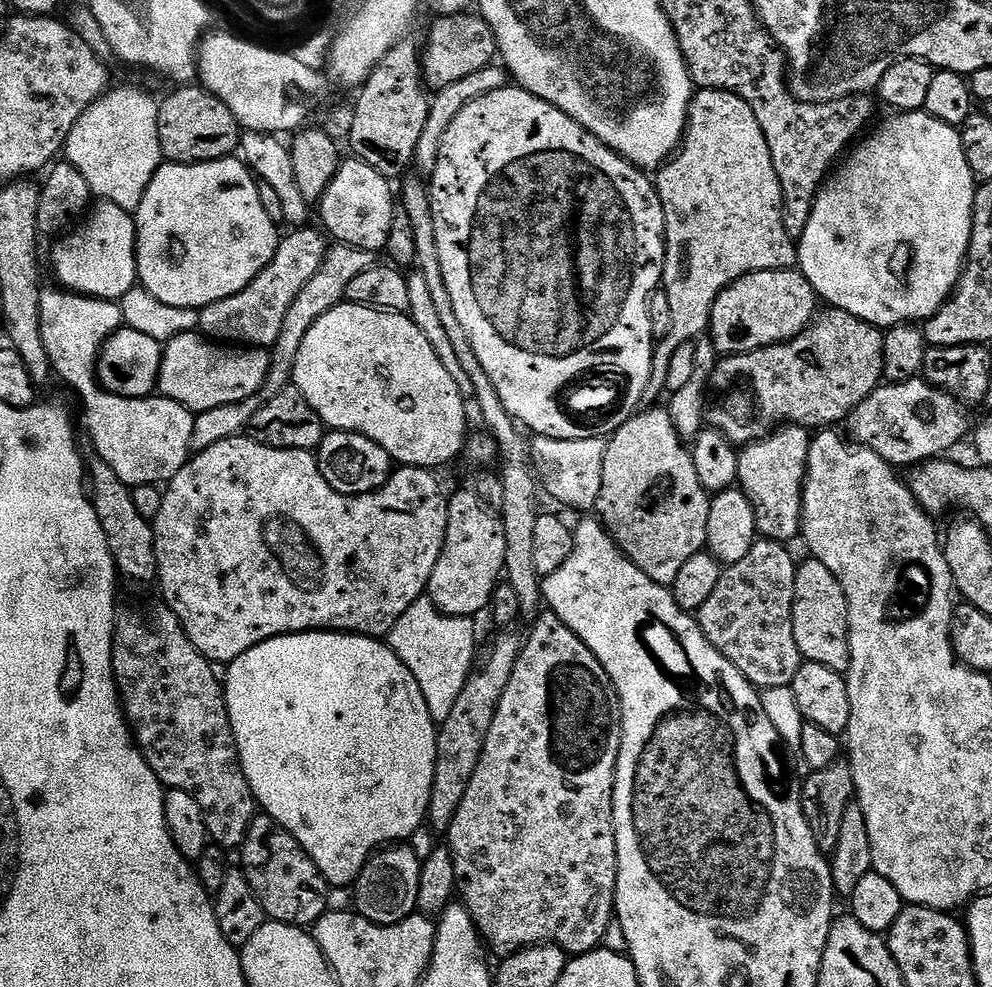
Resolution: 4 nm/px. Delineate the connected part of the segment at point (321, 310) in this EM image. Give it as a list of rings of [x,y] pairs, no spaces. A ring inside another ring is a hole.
[[[339,242],[333,243],[325,251],[324,261],[318,266],[317,273],[306,282],[306,286],[302,286],[302,290],[294,298],[294,306],[290,306],[290,314],[286,314],[286,322],[282,322],[282,332],[278,334],[276,343],[270,349],[272,365],[265,380],[268,384],[268,392],[283,392],[292,384],[294,362],[298,358],[302,338],[310,330],[310,326],[314,326],[314,322],[322,318],[322,314],[326,314],[344,300],[350,278],[356,278],[358,274],[362,274],[362,270],[377,267],[376,259],[378,259],[377,253],[362,252]]]

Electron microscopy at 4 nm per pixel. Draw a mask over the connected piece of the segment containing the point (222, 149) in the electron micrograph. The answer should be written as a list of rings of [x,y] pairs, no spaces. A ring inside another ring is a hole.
[[[180,86],[159,101],[158,142],[160,154],[173,164],[201,164],[223,160],[240,147],[242,129],[223,102],[203,86]]]

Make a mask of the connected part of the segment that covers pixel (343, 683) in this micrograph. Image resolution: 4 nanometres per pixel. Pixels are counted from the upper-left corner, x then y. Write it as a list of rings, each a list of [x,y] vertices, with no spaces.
[[[331,630],[275,636],[246,650],[237,660],[227,665],[227,676],[222,681],[222,687],[224,704],[228,708],[228,721],[232,727],[232,743],[236,745],[236,759],[240,761],[240,769],[244,771],[252,797],[256,799],[263,815],[269,816],[278,827],[300,843],[300,848],[311,858],[329,885],[351,885],[355,881],[358,866],[377,849],[393,842],[407,841],[414,833],[421,831],[428,814],[430,790],[434,782],[438,724],[428,713],[412,671],[396,657],[387,643],[370,636]]]

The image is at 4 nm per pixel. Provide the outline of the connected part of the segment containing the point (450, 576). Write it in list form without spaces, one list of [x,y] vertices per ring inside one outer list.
[[[471,490],[456,492],[447,497],[448,525],[444,544],[428,583],[427,599],[433,608],[446,616],[475,617],[475,612],[487,609],[496,585],[504,572],[504,533],[497,517],[483,512],[483,501]]]

